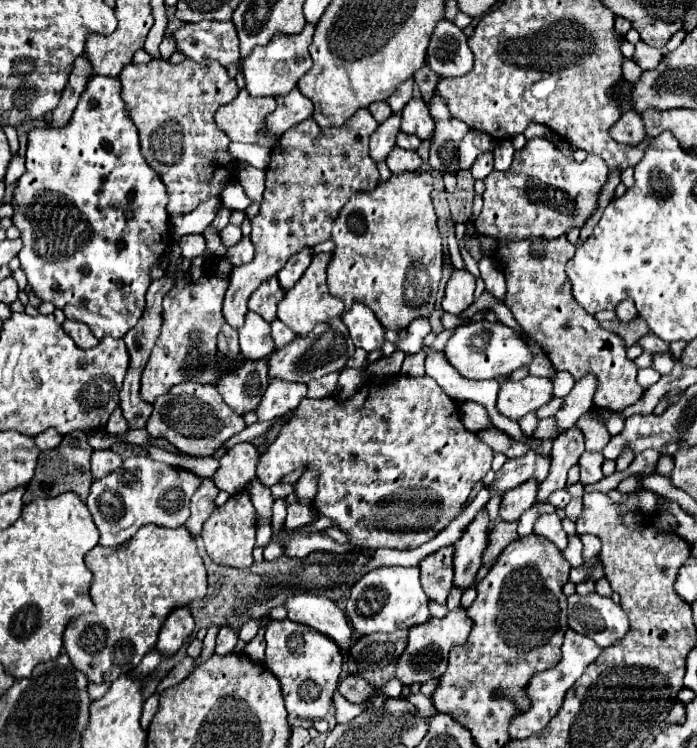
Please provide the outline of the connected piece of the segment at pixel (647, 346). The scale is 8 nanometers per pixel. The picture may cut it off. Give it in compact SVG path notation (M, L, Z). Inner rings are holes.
M646 334L638 340L638 344L642 346L642 352L653 354L654 352L671 352L670 345L663 340L660 340L658 336L652 336L652 334Z

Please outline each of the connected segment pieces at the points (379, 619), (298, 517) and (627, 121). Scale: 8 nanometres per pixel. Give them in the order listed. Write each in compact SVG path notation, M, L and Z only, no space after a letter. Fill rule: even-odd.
M376 568L362 576L348 596L346 616L354 630L368 636L372 632L396 632L398 628L416 626L422 618L430 618L428 596L420 586L420 568Z
M290 504L288 506L288 516L286 516L286 528L288 530L294 530L294 528L300 528L312 520L316 520L316 514L312 512L310 506L300 506L300 504Z
M632 110L624 112L622 118L610 128L610 136L622 144L638 144L646 136L640 114Z

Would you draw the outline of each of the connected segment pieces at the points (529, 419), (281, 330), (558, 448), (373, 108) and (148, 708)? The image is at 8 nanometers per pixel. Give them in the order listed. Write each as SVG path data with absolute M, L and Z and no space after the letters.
M530 412L528 416L524 416L524 418L520 418L518 420L518 424L520 424L520 428L522 428L522 434L524 436L532 436L534 434L534 430L536 430L536 426L538 426L538 416L536 416L536 412Z
M278 318L270 324L272 326L272 340L274 340L274 346L276 346L276 350L280 350L280 348L284 348L286 344L290 344L294 338L296 338L296 334L288 328L288 326L284 326Z
M576 426L562 432L554 440L550 474L542 484L538 484L538 502L546 502L550 492L566 488L566 474L570 466L578 462L582 452L584 452L584 434Z
M374 102L374 104L370 104L368 106L368 110L370 110L370 114L374 116L374 120L380 124L380 122L384 122L390 114L392 114L392 110L388 108L388 104L386 102Z
M154 692L146 702L144 702L144 712L142 712L142 728L148 730L150 720L154 718L154 714L158 712L158 704L160 704L160 694Z

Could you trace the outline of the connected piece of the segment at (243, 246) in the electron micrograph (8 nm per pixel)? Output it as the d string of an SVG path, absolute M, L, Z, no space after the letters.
M242 238L236 246L228 248L226 256L228 256L228 260L230 260L232 264L244 264L244 262L250 262L250 260L252 260L252 256L254 256L252 242L250 242L248 238Z

